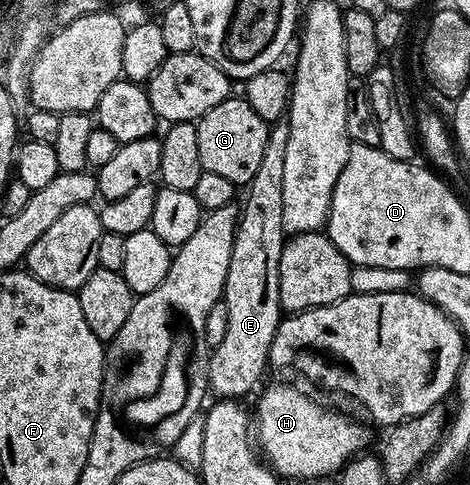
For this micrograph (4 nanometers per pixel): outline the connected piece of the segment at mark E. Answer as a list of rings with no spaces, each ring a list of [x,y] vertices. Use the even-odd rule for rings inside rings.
[[[278,121],[269,129],[267,146],[263,148],[263,161],[255,177],[247,184],[245,204],[240,204],[237,232],[233,235],[231,265],[227,265],[227,281],[223,302],[227,305],[227,334],[209,356],[209,391],[217,399],[240,400],[261,378],[269,367],[271,341],[279,329],[283,312],[279,297],[279,257],[285,248],[286,234],[283,225],[283,164],[287,154],[288,122]]]

